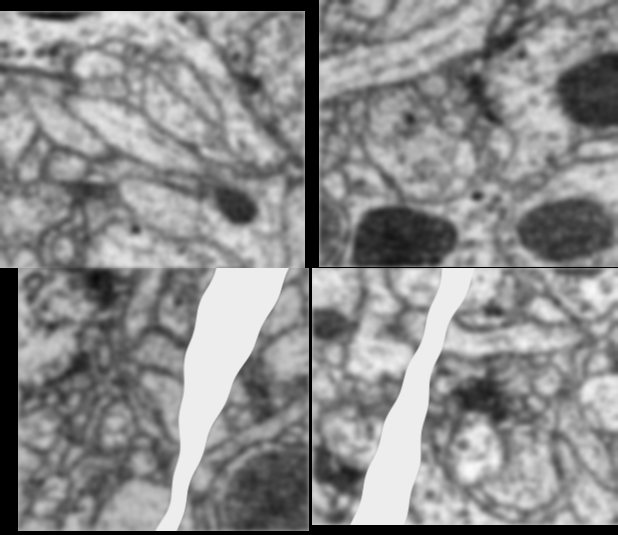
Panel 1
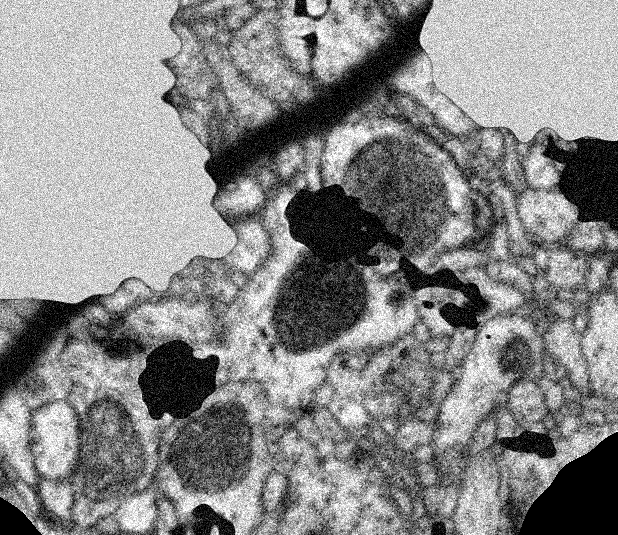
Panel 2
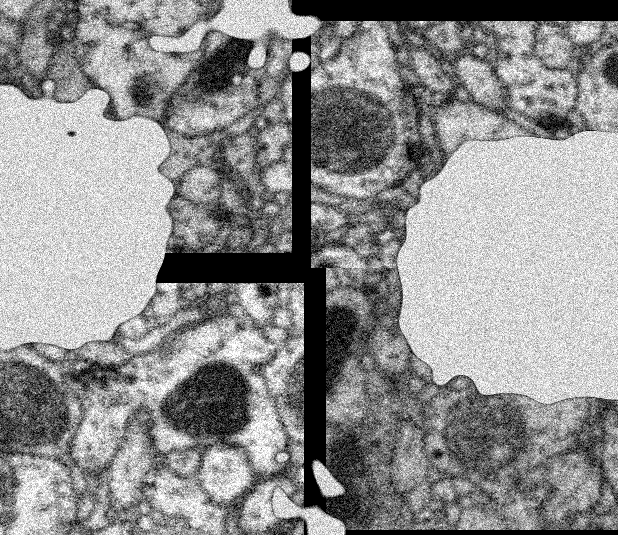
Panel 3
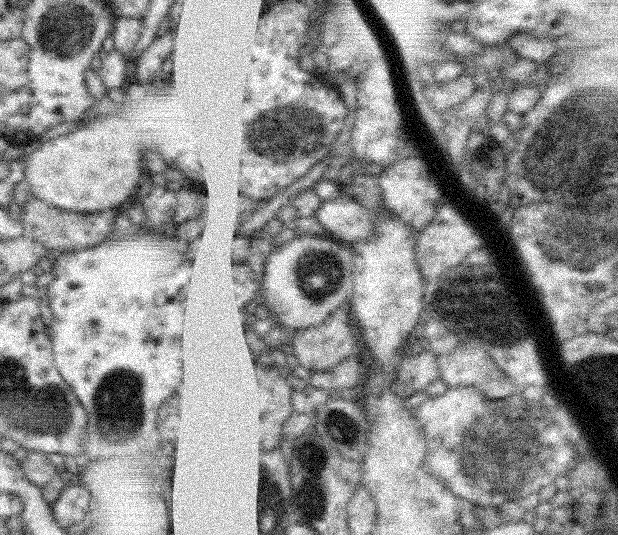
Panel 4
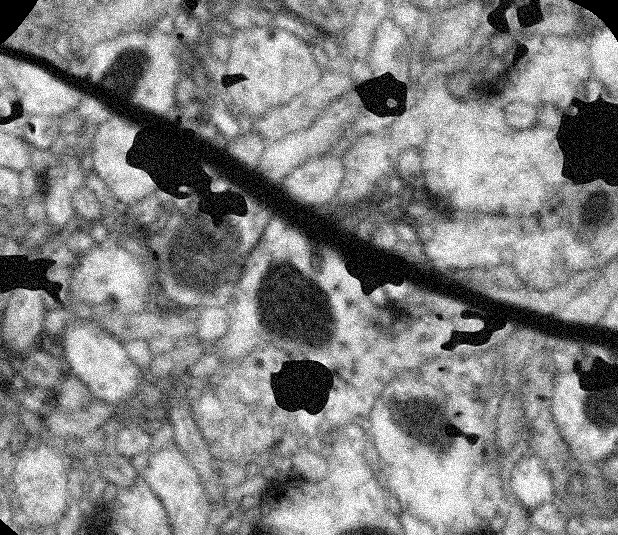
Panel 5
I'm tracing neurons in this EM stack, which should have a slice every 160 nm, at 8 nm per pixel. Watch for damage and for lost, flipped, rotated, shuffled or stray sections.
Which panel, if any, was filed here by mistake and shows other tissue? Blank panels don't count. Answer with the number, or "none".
none

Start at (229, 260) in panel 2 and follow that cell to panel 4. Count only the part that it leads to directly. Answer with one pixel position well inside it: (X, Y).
(411, 187)

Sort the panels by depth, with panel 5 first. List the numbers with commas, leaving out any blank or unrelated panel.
5, 1, 2, 3, 4

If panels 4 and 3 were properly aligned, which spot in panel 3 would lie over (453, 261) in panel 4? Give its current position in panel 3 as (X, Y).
(195, 529)

